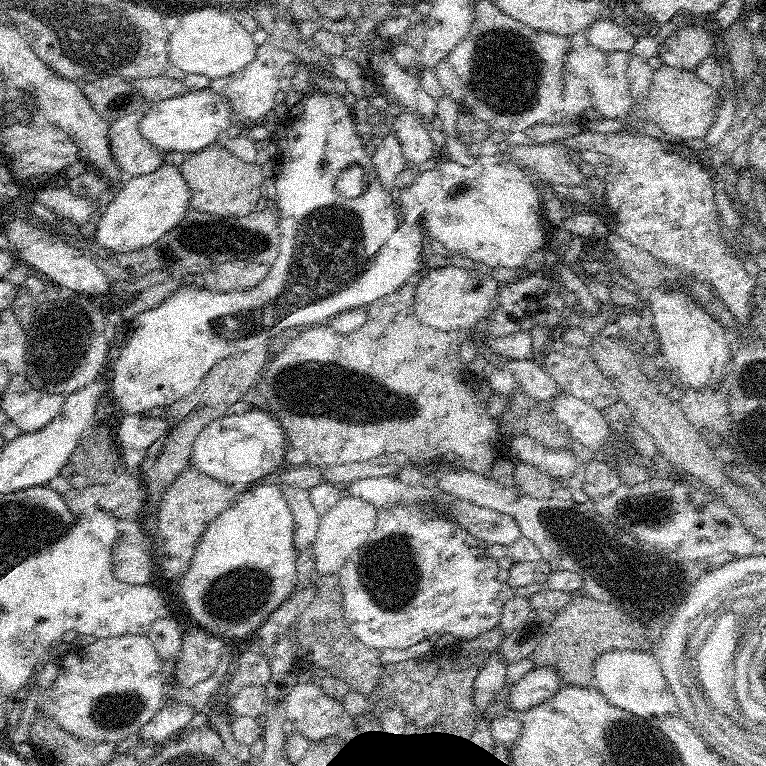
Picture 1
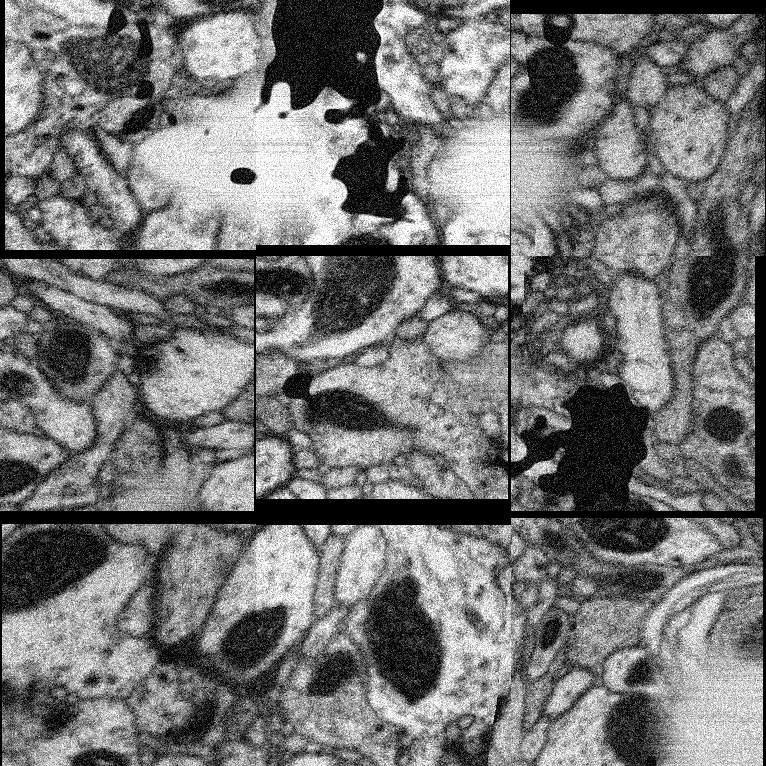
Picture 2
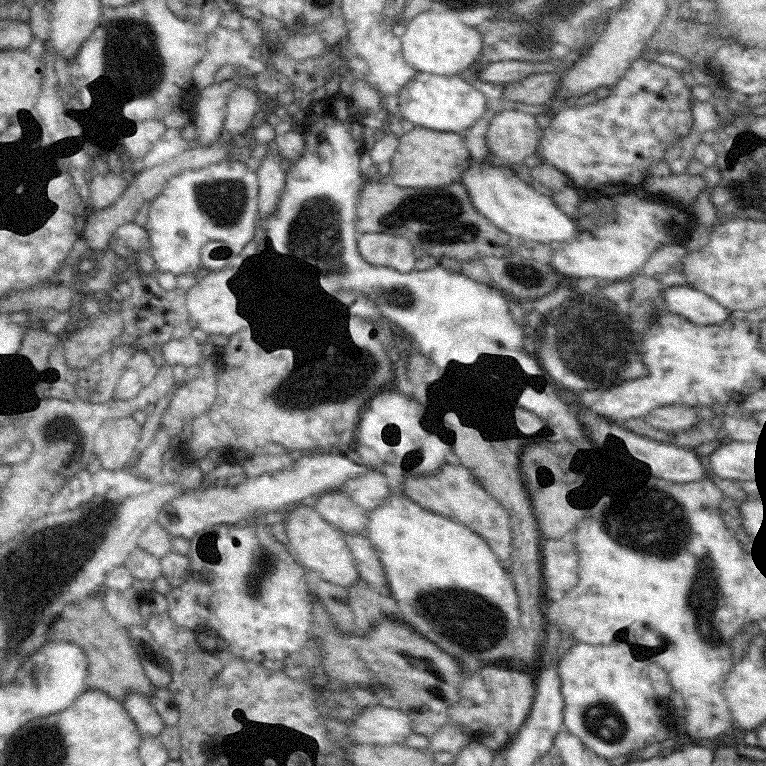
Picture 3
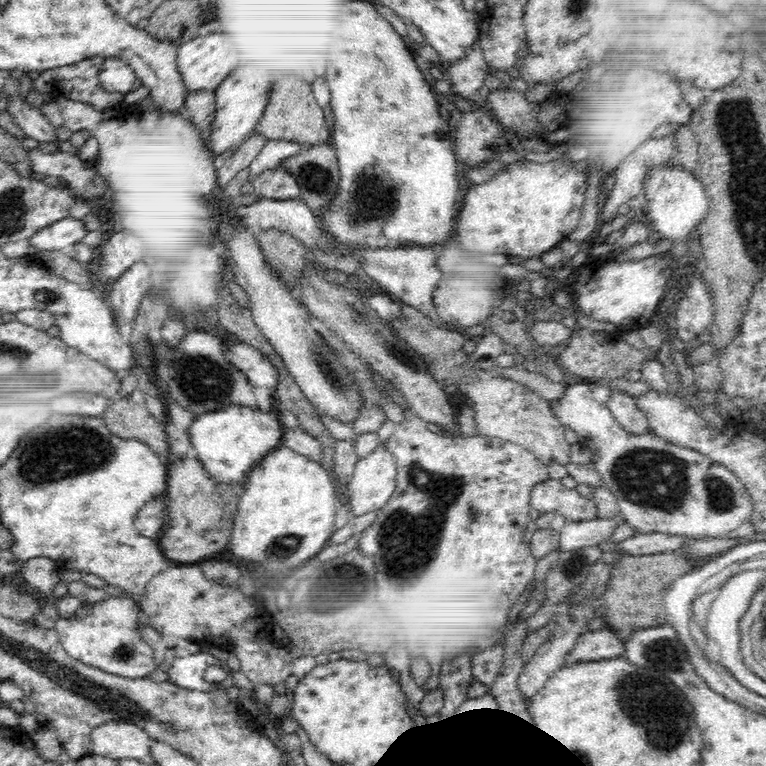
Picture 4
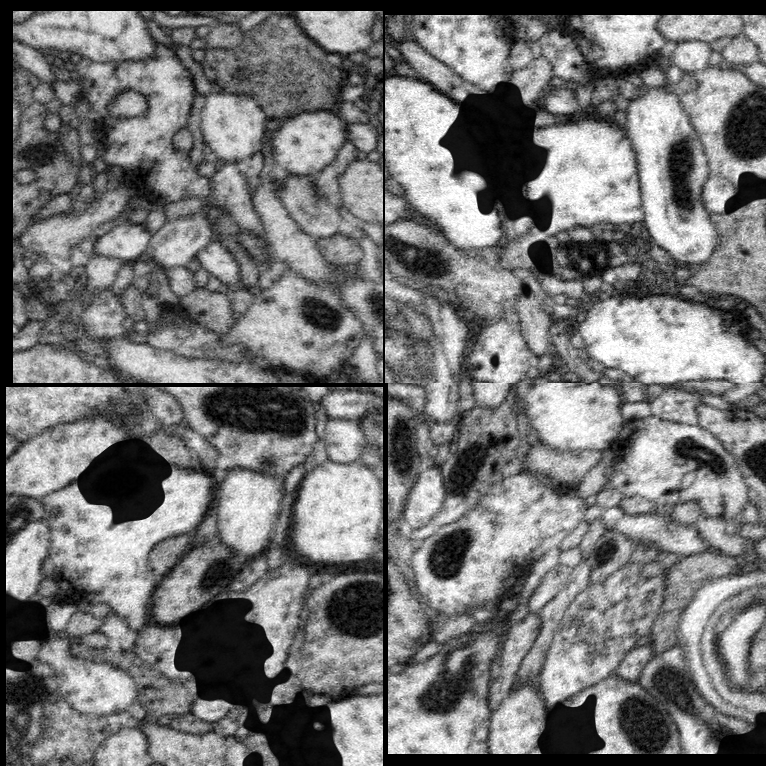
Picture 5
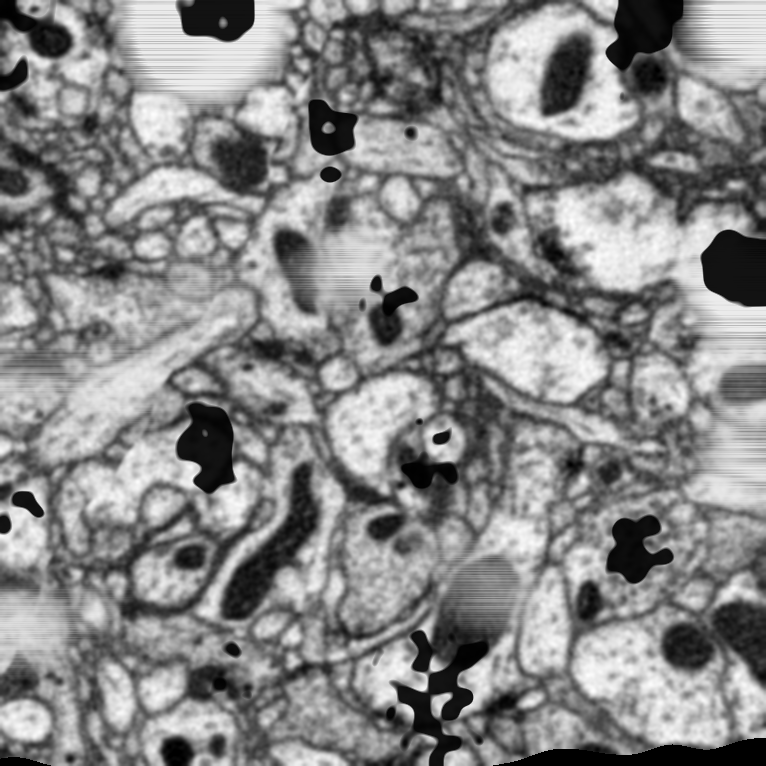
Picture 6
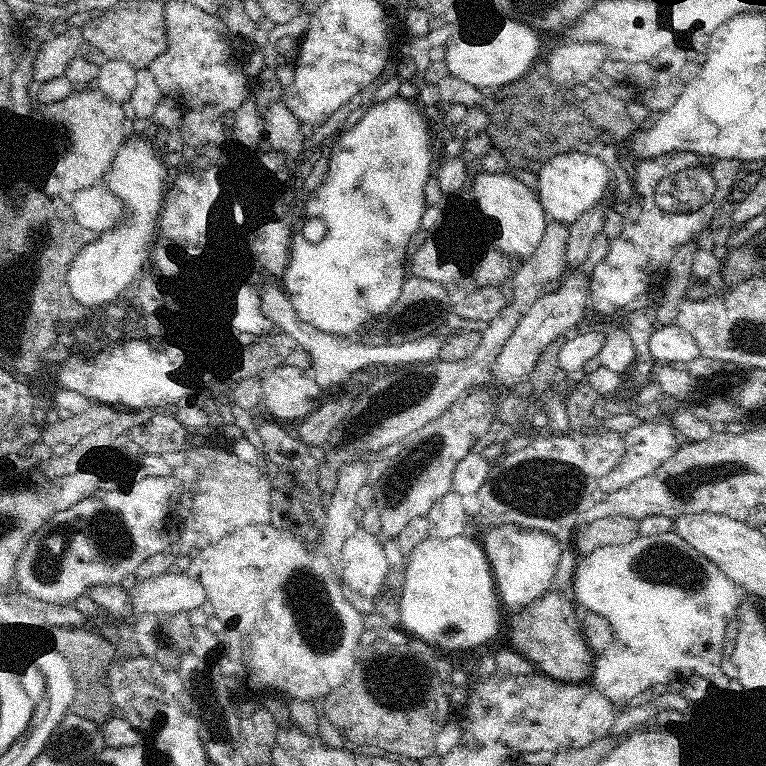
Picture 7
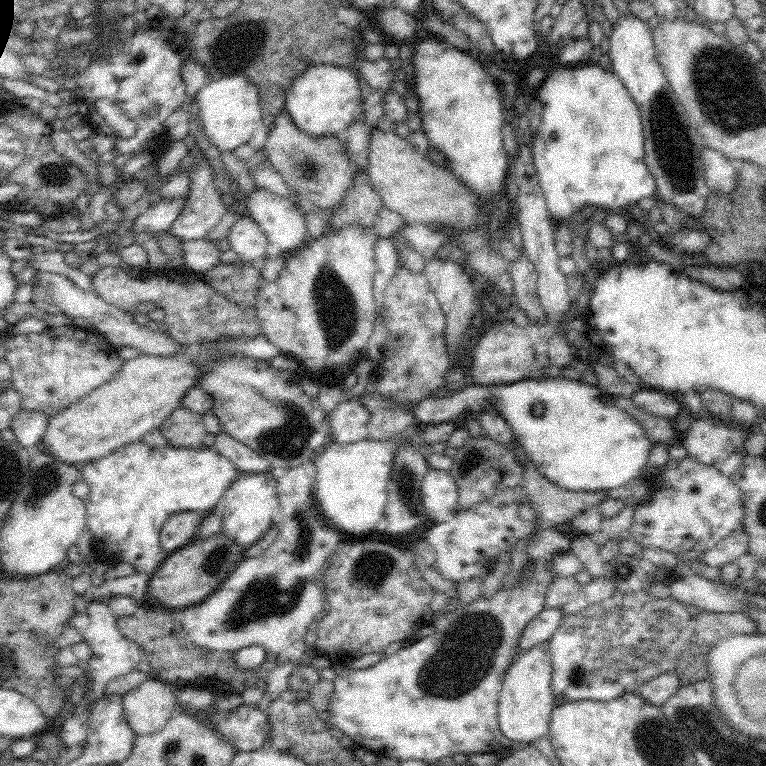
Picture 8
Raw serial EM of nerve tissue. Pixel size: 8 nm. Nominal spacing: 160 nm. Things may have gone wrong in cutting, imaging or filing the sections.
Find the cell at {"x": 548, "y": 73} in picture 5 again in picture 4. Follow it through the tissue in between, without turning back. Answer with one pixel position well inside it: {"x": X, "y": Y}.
{"x": 467, "y": 76}

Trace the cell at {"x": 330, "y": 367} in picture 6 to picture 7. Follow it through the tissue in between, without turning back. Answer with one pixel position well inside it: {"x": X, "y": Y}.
{"x": 446, "y": 519}

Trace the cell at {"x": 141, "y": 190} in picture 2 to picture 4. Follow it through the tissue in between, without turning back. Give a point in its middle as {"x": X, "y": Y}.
{"x": 201, "y": 107}

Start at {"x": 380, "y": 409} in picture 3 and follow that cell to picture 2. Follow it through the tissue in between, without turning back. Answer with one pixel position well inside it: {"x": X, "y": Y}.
{"x": 241, "y": 489}

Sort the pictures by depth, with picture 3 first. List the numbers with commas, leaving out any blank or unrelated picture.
3, 1, 2, 4, 7, 5, 8, 6

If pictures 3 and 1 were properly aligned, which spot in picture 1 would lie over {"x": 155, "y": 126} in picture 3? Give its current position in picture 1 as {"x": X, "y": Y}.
{"x": 489, "y": 143}

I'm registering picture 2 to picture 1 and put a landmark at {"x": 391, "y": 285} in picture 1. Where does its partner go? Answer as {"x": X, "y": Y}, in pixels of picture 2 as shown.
{"x": 400, "y": 327}

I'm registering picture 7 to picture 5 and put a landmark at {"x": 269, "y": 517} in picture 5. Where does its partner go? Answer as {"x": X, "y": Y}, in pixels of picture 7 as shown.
{"x": 502, "y": 591}

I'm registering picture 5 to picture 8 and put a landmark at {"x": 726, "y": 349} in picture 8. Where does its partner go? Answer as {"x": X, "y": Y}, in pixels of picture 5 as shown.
{"x": 702, "y": 347}

